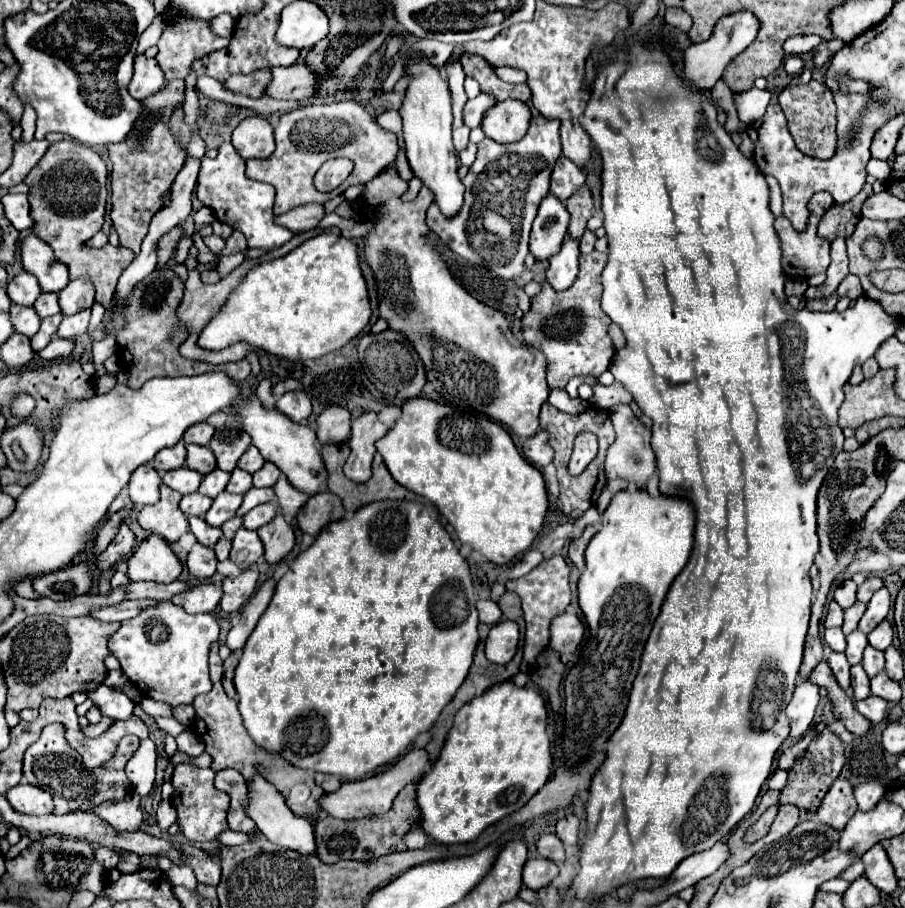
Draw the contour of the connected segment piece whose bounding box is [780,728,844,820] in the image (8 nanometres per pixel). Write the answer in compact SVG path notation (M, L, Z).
M824 728L810 742L806 752L794 762L794 766L788 770L788 782L780 790L780 804L798 806L800 820L810 820L816 814L816 810L818 810L824 794L828 792L828 788L838 778L842 766L844 766L844 746L842 746L840 738L830 728Z

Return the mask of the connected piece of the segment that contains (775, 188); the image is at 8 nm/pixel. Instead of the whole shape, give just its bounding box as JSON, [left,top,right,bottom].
[766,176,782,218]

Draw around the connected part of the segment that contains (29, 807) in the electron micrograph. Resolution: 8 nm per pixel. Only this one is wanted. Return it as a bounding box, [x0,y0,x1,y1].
[6,784,54,816]

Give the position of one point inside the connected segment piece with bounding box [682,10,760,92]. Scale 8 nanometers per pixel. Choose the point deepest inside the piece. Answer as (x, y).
(704, 63)

